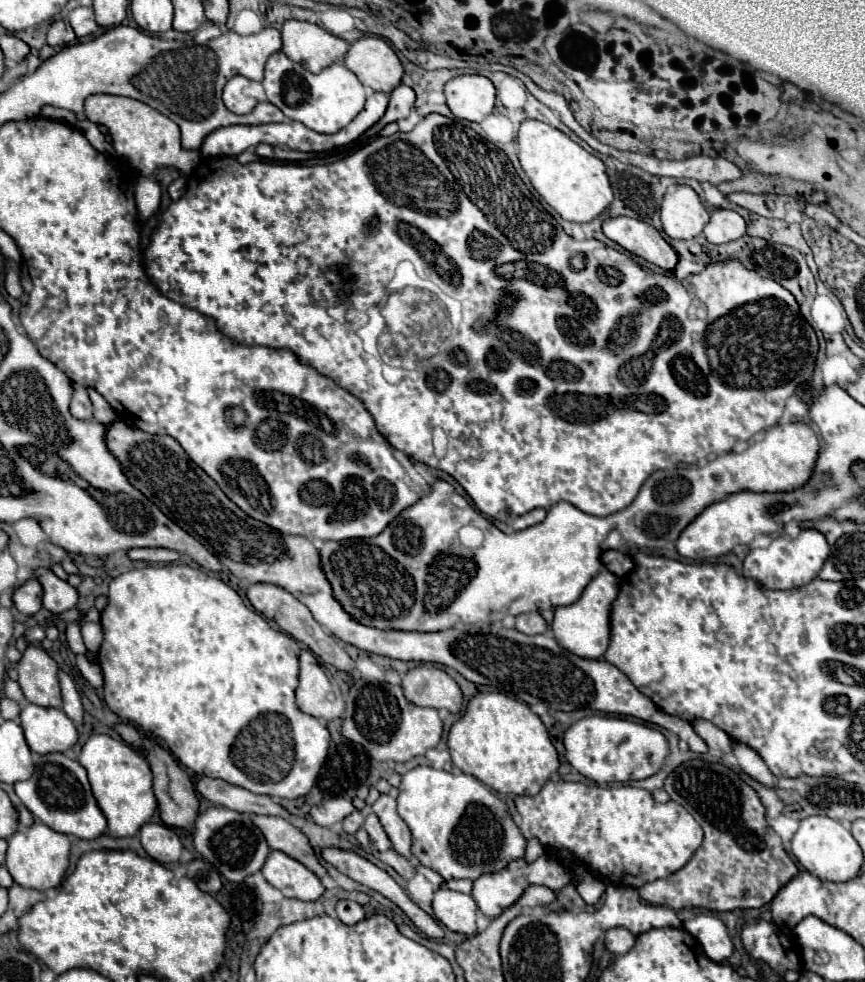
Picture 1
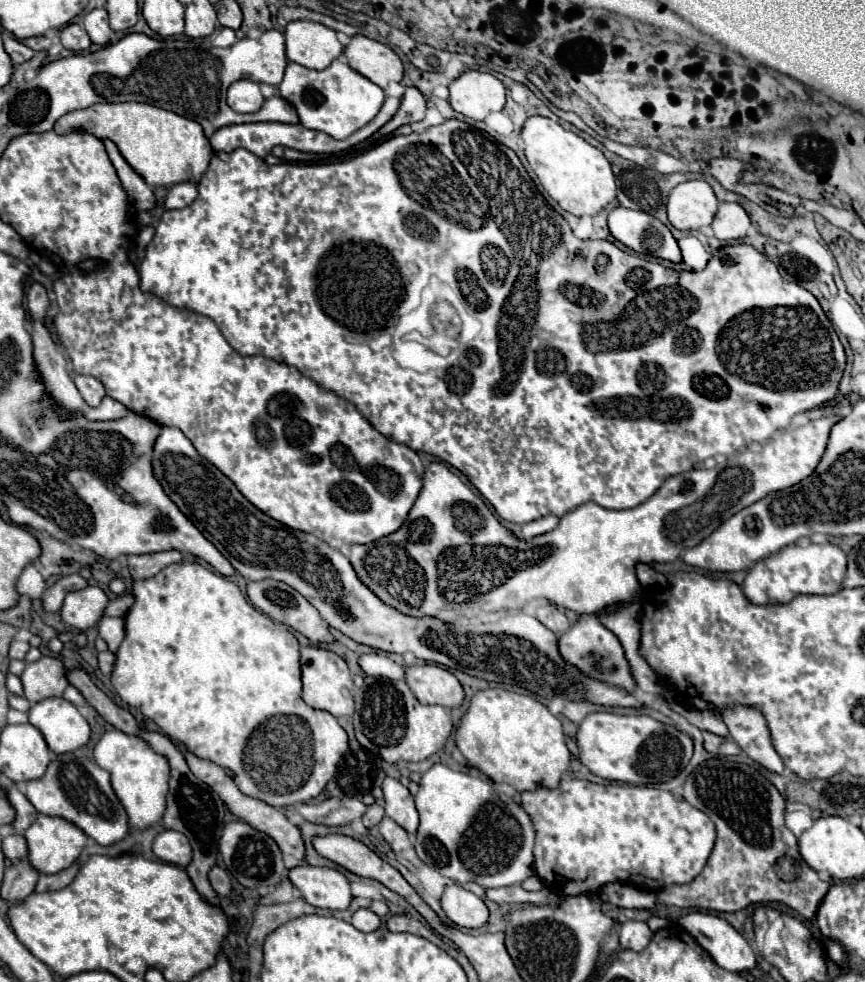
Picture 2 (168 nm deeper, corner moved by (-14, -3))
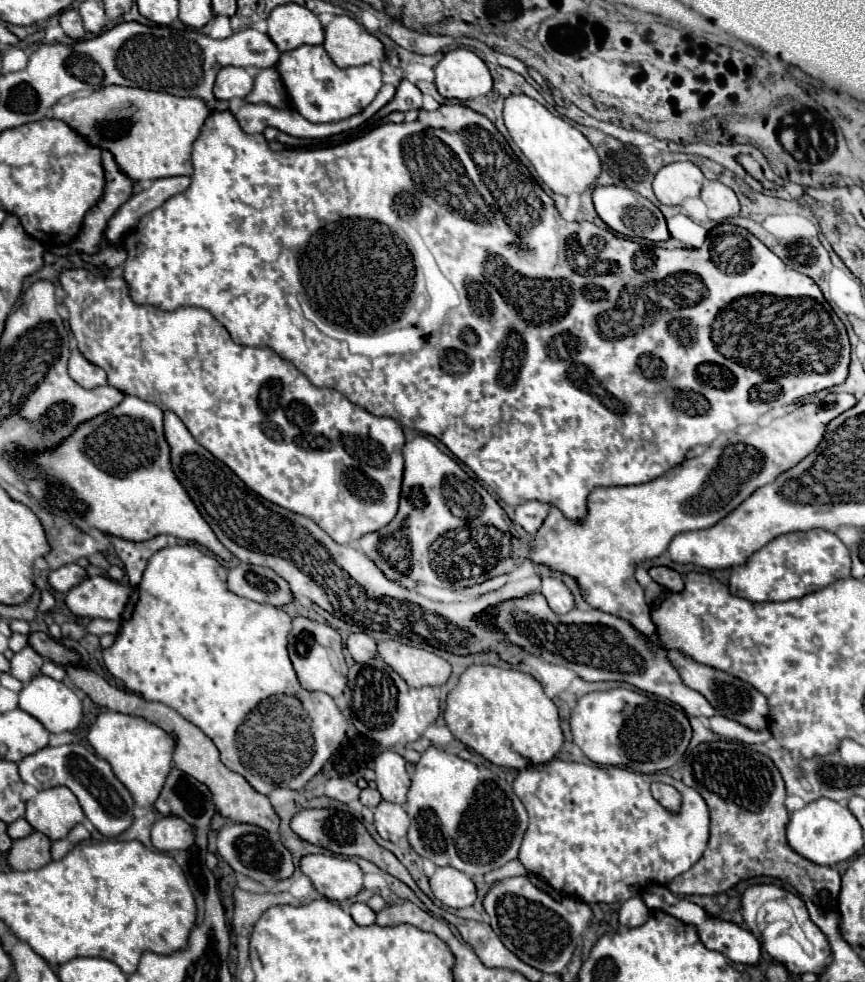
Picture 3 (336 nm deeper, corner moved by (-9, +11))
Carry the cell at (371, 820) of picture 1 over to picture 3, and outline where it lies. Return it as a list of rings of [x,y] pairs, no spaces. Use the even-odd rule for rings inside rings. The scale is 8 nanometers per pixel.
[[[382,801],[374,809],[374,825],[382,839],[396,843],[398,839],[402,839],[406,835],[406,829],[410,827],[410,819],[408,819],[404,807],[400,807],[396,803]]]

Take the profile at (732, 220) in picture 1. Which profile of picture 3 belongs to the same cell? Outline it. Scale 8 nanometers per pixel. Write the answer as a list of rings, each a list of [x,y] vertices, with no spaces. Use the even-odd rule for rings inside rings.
[[[706,181],[700,197],[706,203],[708,217],[712,221],[724,221],[740,213],[740,203],[736,193],[730,187],[722,185],[720,181]]]

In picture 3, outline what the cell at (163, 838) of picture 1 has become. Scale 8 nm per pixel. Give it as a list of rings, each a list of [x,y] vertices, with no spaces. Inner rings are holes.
[[[162,817],[152,827],[152,845],[158,851],[180,851],[194,843],[190,825],[178,817]]]

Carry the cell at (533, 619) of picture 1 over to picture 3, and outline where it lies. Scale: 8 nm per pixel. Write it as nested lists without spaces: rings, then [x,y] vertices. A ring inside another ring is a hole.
[[[554,577],[542,579],[540,593],[546,597],[546,601],[548,601],[548,605],[554,613],[562,615],[562,613],[568,613],[574,607],[572,593],[568,591],[568,587],[560,579],[554,579]]]

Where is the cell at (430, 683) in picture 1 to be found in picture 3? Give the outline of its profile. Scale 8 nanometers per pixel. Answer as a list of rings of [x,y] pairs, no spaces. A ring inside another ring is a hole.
[[[396,639],[378,643],[380,657],[410,685],[410,687],[440,687],[448,681],[452,667],[446,659],[416,647],[398,643]]]

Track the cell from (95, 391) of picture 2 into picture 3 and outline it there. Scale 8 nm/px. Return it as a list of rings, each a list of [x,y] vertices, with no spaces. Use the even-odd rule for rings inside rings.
[[[72,351],[72,355],[70,355],[68,373],[84,389],[106,385],[106,373],[104,373],[104,369],[100,369],[98,365],[86,361],[78,351]]]

